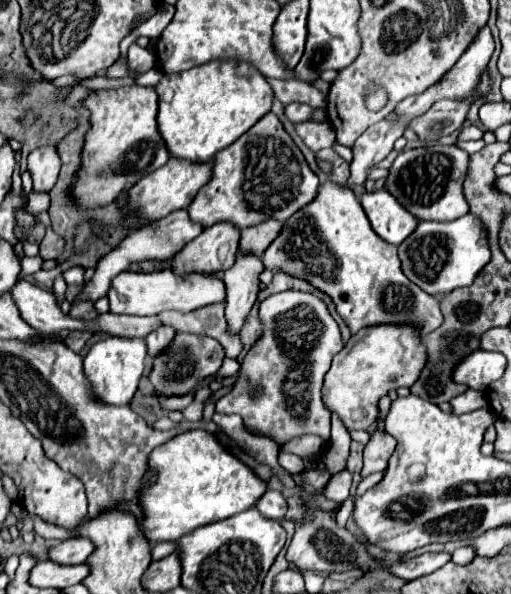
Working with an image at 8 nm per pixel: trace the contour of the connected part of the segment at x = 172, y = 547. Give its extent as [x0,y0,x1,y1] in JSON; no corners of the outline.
[151,542,179,560]

